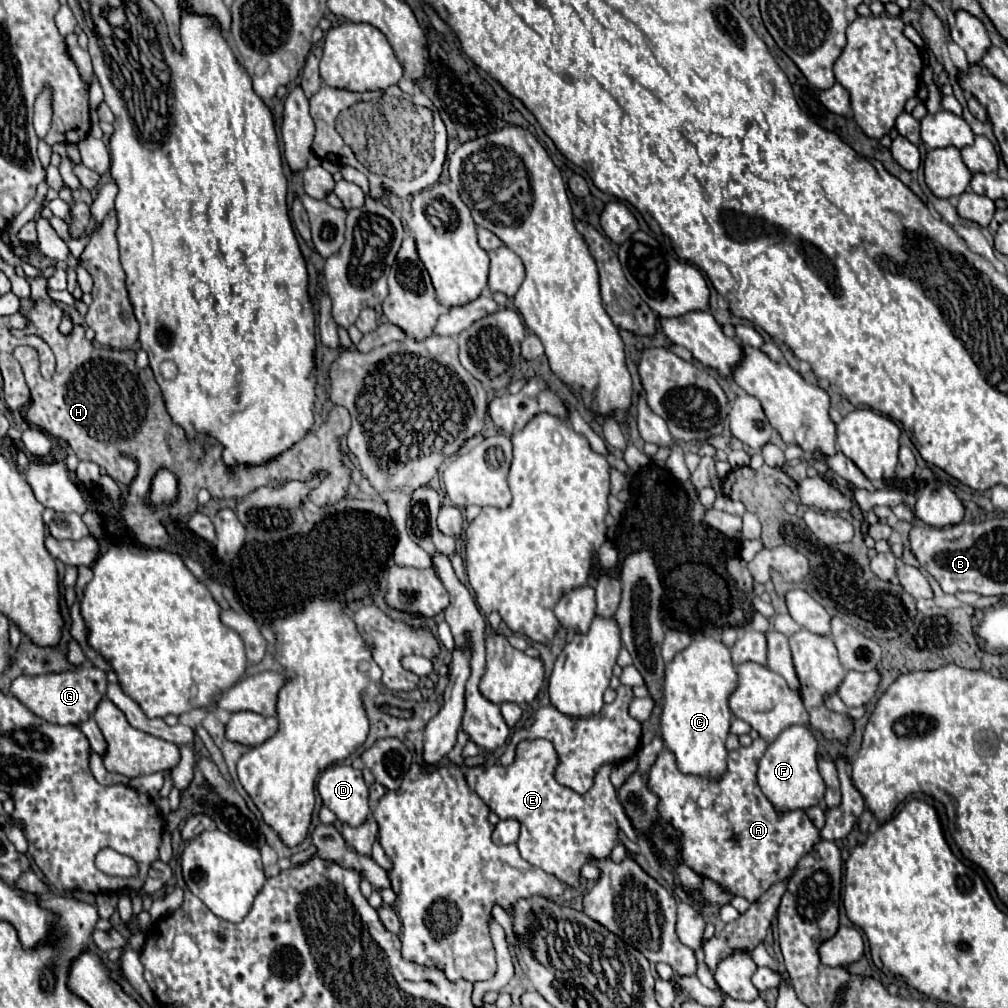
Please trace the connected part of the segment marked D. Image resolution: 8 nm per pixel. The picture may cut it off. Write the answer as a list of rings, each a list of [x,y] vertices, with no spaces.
[[[345,764],[329,766],[319,782],[317,790],[323,798],[323,804],[337,814],[339,822],[359,826],[369,814],[367,806],[367,784],[361,770]]]

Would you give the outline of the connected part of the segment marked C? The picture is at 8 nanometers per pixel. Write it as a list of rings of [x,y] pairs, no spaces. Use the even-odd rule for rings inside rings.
[[[715,638],[693,640],[665,666],[661,736],[685,774],[719,776],[725,772],[725,738],[729,734],[729,696],[737,688],[737,672],[729,648]]]

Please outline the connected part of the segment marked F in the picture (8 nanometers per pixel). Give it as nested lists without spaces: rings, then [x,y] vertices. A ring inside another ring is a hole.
[[[789,726],[775,742],[769,744],[767,752],[759,760],[757,784],[777,810],[805,810],[823,800],[825,784],[817,772],[817,740],[809,726]]]

